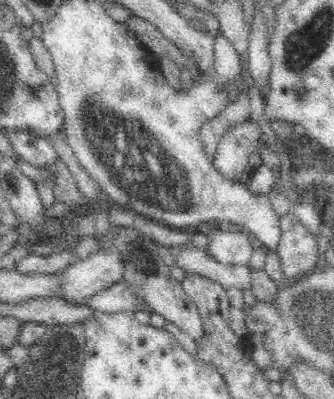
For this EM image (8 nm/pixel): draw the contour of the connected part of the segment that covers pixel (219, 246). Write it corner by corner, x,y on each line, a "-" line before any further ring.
225,227
212,230
207,253
223,264
248,265
255,250
247,234
230,232

